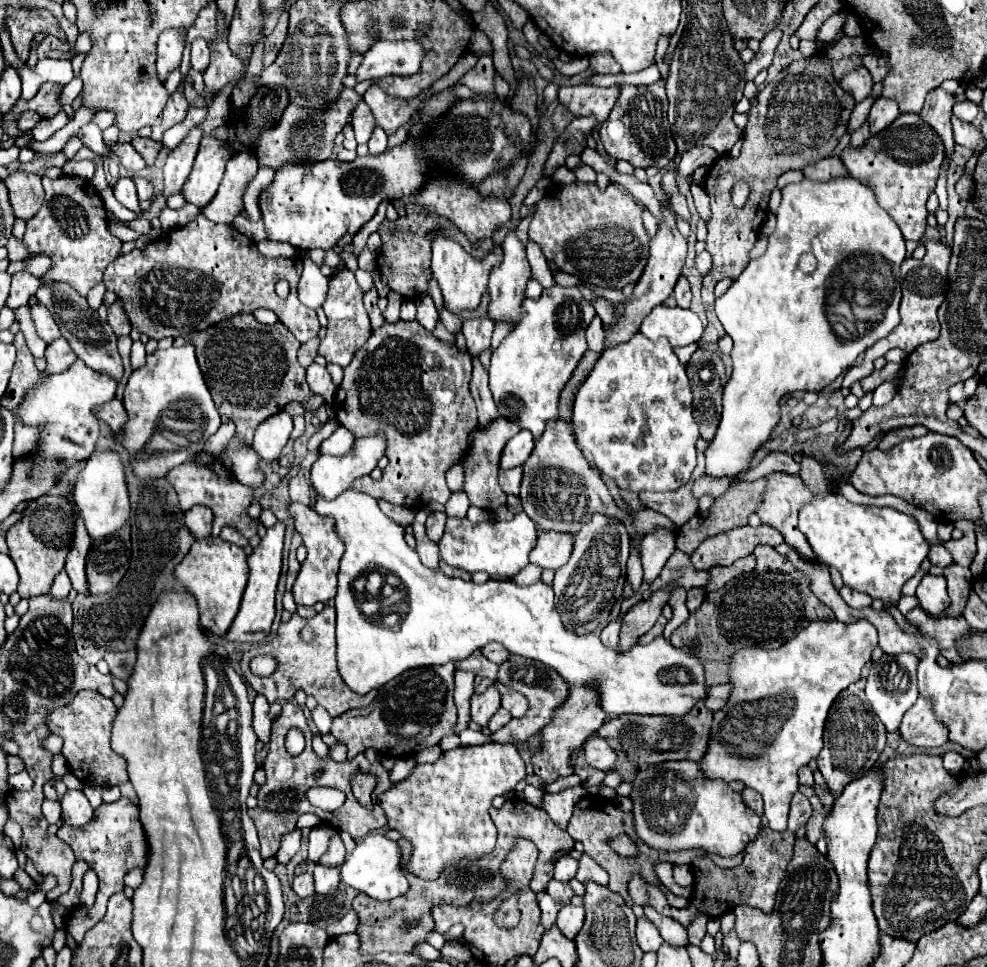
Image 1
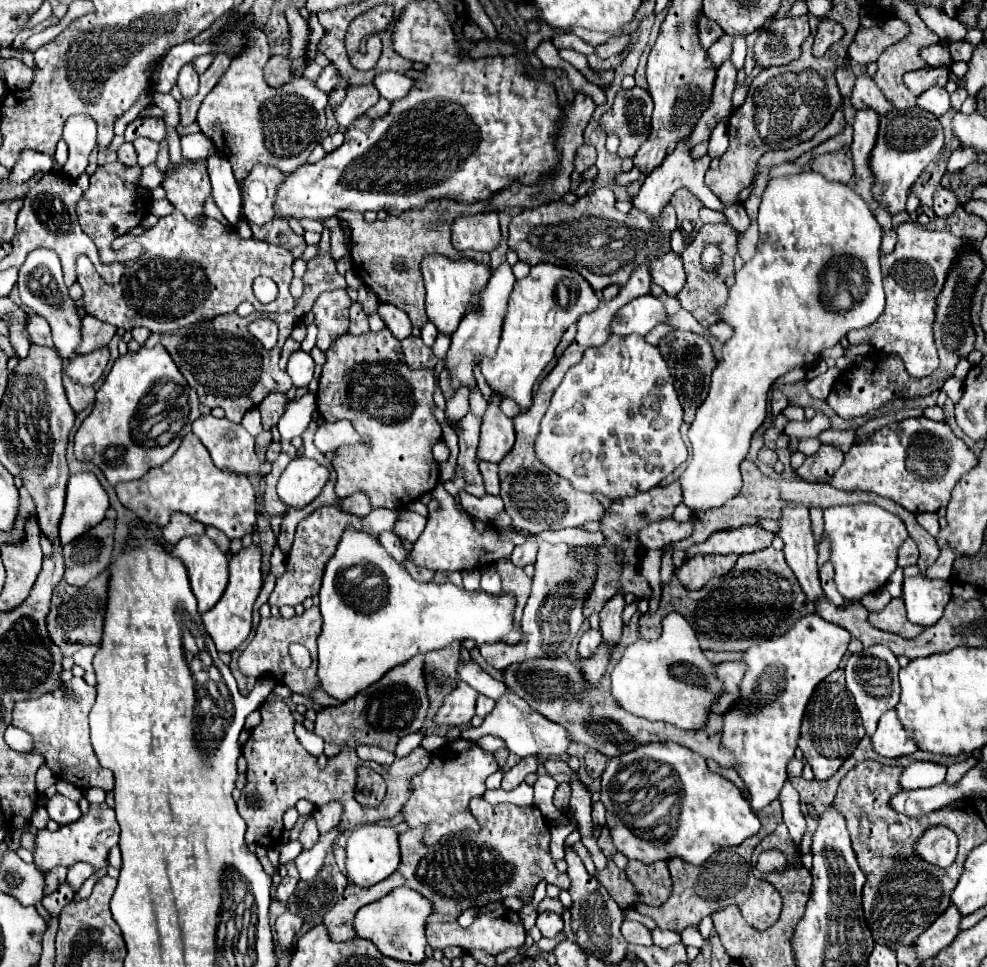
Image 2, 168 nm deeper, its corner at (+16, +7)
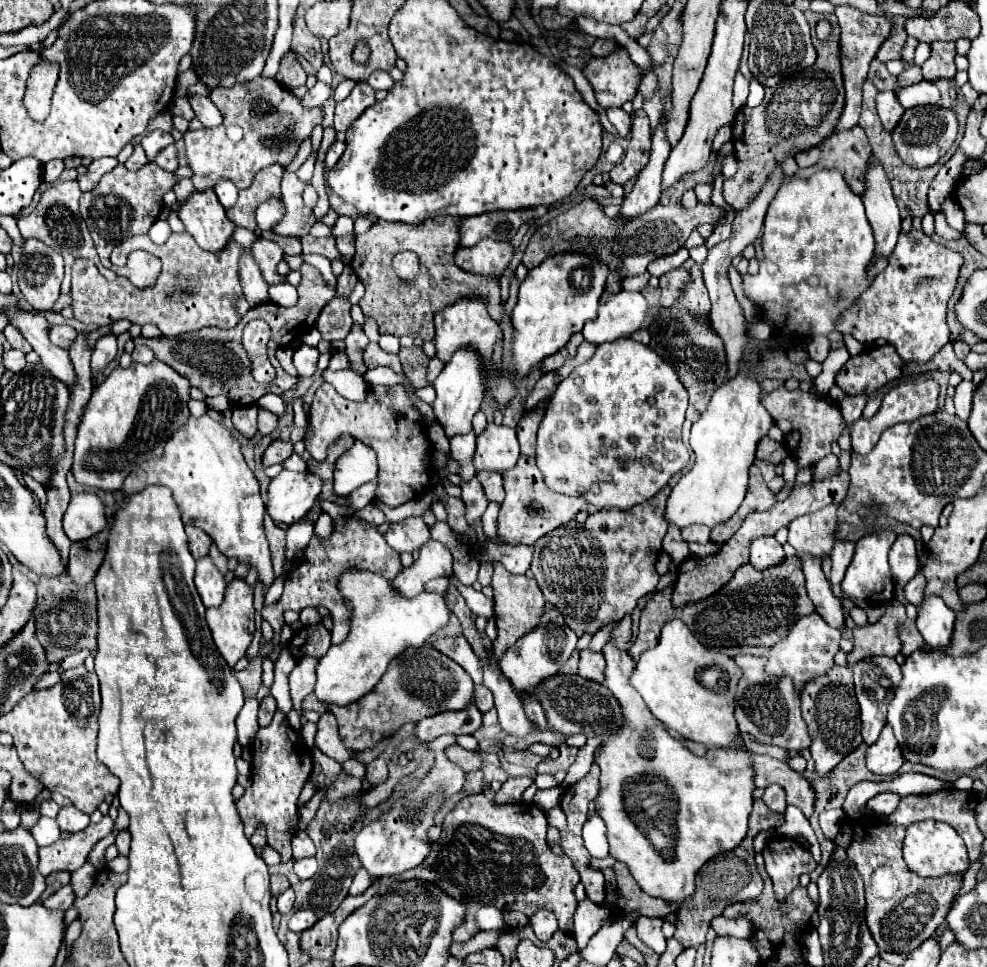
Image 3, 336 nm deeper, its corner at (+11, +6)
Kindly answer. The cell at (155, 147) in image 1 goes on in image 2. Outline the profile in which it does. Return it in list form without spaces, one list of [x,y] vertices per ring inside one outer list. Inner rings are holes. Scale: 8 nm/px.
[[[138,138],[134,142],[136,150],[138,150],[138,166],[148,166],[148,164],[154,164],[156,162],[156,156],[158,156],[158,150],[160,146],[148,138]]]

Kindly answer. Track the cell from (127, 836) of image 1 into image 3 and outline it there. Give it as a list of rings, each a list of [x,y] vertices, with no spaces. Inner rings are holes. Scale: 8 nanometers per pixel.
[[[103,815],[99,823],[91,823],[87,829],[61,837],[57,843],[49,847],[39,847],[39,871],[41,875],[49,875],[53,871],[75,871],[85,861],[93,845],[107,837],[115,829],[115,821],[109,815]]]

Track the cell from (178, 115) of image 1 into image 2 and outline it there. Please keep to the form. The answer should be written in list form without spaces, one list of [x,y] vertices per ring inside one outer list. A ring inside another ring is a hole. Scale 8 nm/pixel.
[[[138,118],[126,128],[126,140],[134,142],[136,138],[150,138],[154,142],[162,142],[166,138],[166,124],[162,118]]]

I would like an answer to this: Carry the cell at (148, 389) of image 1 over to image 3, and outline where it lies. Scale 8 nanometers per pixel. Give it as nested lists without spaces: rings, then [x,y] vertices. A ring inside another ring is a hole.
[[[155,359],[147,365],[135,363],[127,369],[117,367],[111,371],[111,375],[93,389],[91,401],[81,417],[79,433],[75,439],[75,459],[73,459],[73,475],[77,483],[87,487],[97,487],[103,491],[119,491],[125,477],[131,473],[131,469],[139,463],[145,463],[149,459],[163,457],[165,443],[173,433],[187,423],[191,417],[189,413],[189,401],[191,401],[191,385],[185,377],[177,375],[167,363]]]

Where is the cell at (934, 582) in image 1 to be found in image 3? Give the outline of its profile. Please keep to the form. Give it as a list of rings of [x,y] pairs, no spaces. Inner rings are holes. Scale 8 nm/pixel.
[[[927,595],[917,613],[917,629],[929,645],[947,645],[953,631],[955,613],[937,595]]]

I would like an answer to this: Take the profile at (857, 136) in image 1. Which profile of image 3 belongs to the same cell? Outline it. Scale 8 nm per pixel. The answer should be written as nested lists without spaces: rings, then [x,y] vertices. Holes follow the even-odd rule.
[[[811,147],[811,149],[801,151],[799,155],[795,155],[795,161],[797,161],[799,167],[813,167],[819,161],[819,155],[821,155],[821,149],[819,147]]]

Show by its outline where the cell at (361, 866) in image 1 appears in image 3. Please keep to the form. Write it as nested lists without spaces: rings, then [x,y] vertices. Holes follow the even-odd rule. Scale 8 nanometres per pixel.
[[[433,747],[433,751],[435,751],[433,769],[421,779],[417,789],[407,793],[405,797],[399,797],[389,809],[389,813],[365,825],[355,837],[355,851],[359,855],[361,865],[371,875],[371,879],[393,877],[417,867],[425,859],[425,853],[429,853],[427,829],[433,825],[433,813],[439,809],[439,803],[443,799],[449,799],[461,791],[465,771],[445,757],[445,749],[439,753],[437,747]]]

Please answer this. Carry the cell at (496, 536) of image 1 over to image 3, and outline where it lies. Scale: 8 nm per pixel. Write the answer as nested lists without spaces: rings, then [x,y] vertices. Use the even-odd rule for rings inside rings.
[[[429,539],[421,551],[415,563],[407,569],[403,569],[395,579],[393,585],[405,593],[405,597],[415,597],[415,593],[423,591],[423,585],[435,577],[451,577],[453,575],[453,555],[447,545]]]

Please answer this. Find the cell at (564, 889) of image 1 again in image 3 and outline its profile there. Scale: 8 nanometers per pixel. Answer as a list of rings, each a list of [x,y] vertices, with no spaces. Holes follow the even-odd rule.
[[[589,899],[579,901],[575,915],[573,915],[573,921],[575,921],[573,939],[577,941],[579,949],[583,949],[587,941],[605,925],[605,921],[609,919],[609,913],[611,911],[607,907],[597,907]]]

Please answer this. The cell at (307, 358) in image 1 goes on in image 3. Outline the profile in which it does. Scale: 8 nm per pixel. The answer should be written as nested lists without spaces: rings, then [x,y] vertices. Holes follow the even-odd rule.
[[[281,347],[281,349],[277,349],[277,359],[279,359],[281,367],[283,367],[289,375],[295,375],[297,371],[295,371],[295,367],[293,367],[293,363],[291,363],[291,357],[293,357],[293,347]]]

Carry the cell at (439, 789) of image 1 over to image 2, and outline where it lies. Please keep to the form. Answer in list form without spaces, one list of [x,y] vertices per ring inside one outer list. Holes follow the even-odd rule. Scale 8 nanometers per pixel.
[[[458,738],[454,742],[444,744],[432,754],[432,764],[422,774],[414,776],[414,792],[402,808],[404,822],[410,828],[428,826],[428,832],[424,834],[424,844],[436,844],[436,840],[440,840],[442,836],[450,836],[466,828],[476,832],[480,826],[468,812],[468,802],[474,796],[482,796],[486,792],[484,782],[496,770],[498,764],[494,754],[484,752],[476,742]]]

